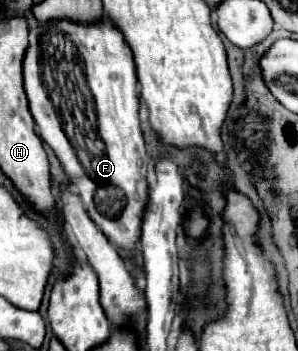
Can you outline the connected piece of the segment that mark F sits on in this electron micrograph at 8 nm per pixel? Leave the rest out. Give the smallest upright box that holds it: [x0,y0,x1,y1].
[24,16,148,273]

